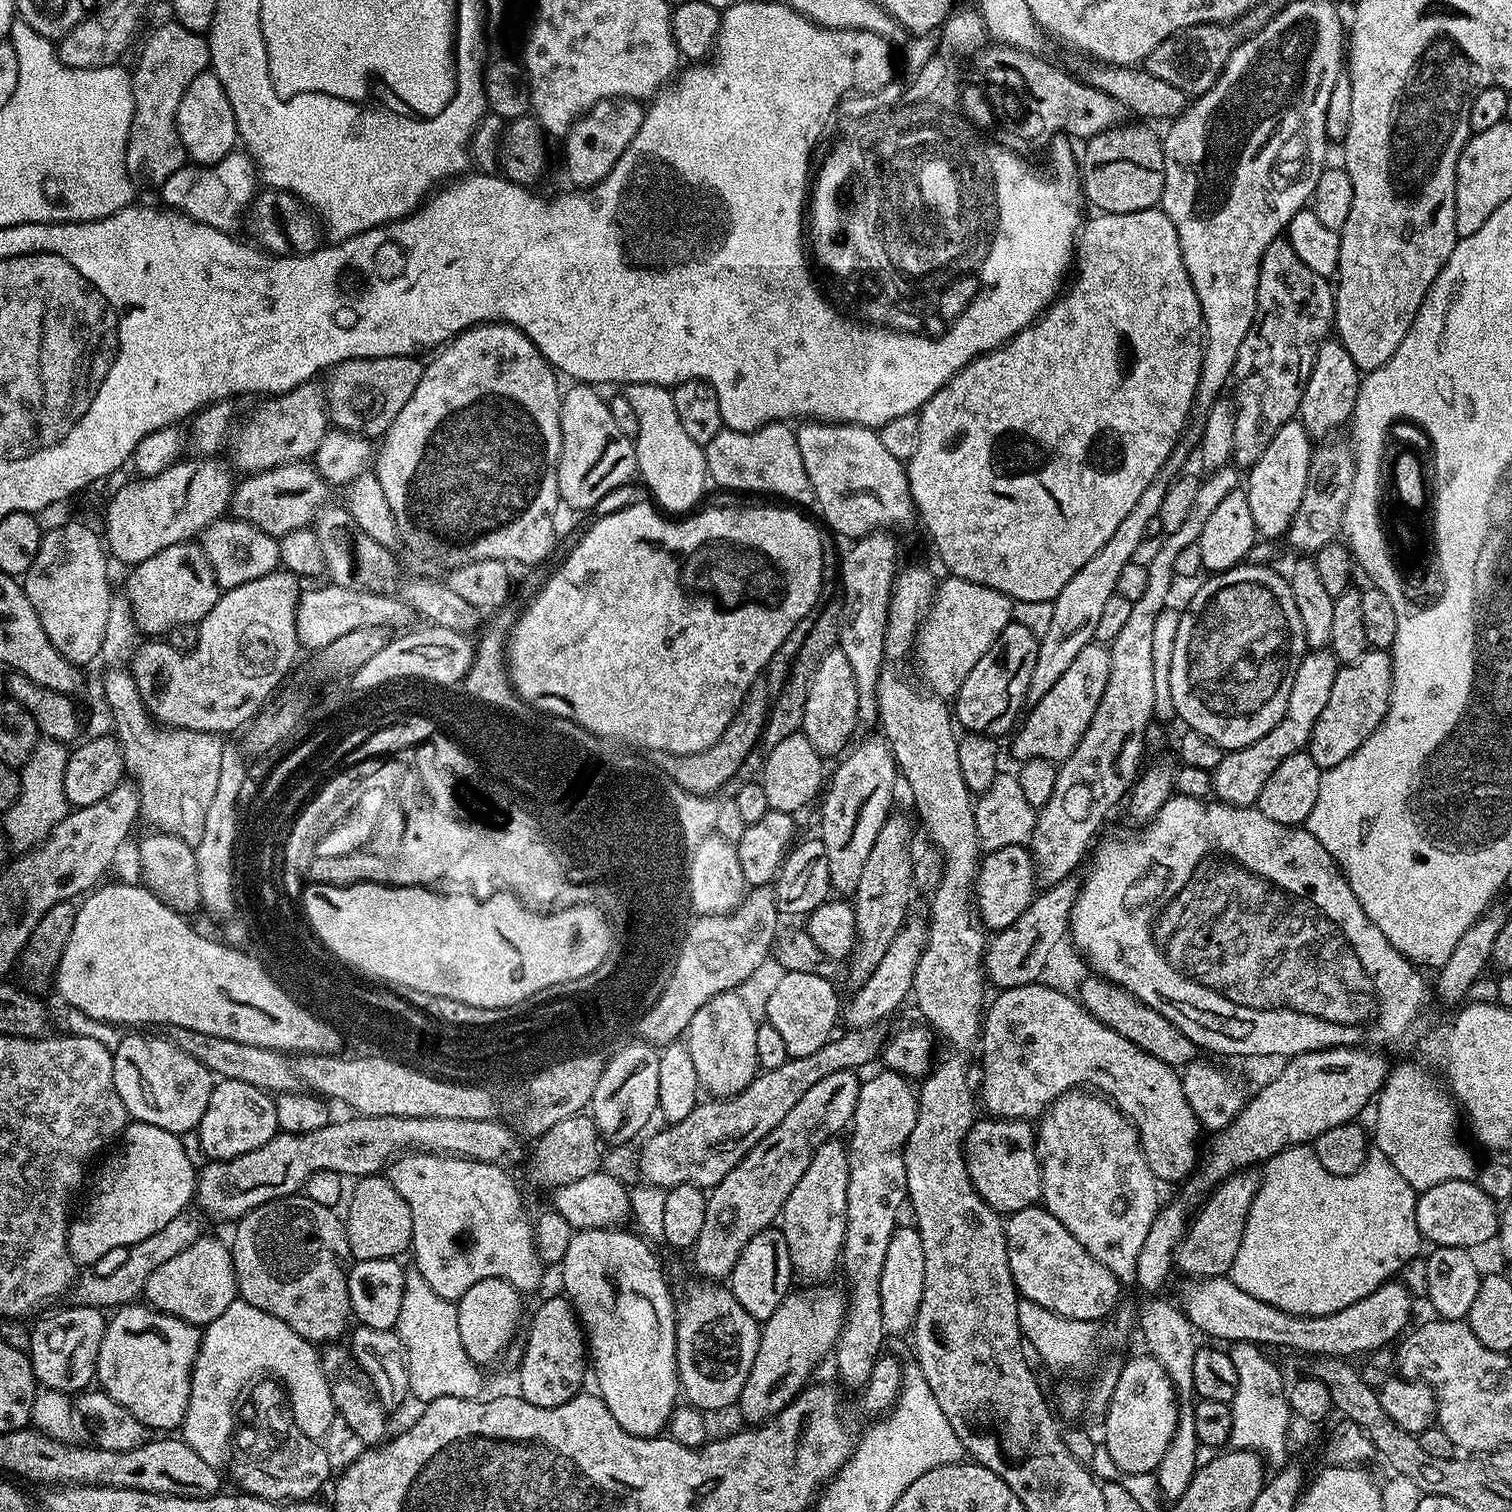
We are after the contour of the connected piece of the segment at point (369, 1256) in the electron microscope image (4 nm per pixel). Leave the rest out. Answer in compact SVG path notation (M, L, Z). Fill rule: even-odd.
M380 1174L361 1176L353 1184L346 1200L348 1216L343 1217L352 1260L390 1260L399 1257L399 1252L407 1253L412 1242L412 1215L406 1198Z

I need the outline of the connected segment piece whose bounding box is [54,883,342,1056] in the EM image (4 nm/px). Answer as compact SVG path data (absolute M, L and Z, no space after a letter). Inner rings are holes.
M108 884L97 887L95 890L87 893L83 897L82 903L77 907L76 917L74 918L74 930L70 930L70 938L66 942L66 950L62 950L60 965L56 968L54 977L54 988L60 991L60 996L72 1008L77 1008L84 1016L89 1016L92 1020L101 1020L104 1024L164 1024L168 1028L185 1028L186 1030L198 1030L198 1034L214 1034L214 1038L230 1038L234 1042L246 1042L250 1046L262 1046L263 1048L272 1048L275 1052L285 1054L319 1054L322 1056L330 1056L341 1051L340 1041L342 1036L340 1032L320 1020L314 1013L309 1012L303 1005L293 1001L289 1002L288 1008L282 1012L284 1016L278 1022L256 1022L260 1018L260 1014L252 1014L252 1010L248 1008L236 1008L234 1004L234 978L240 978L240 974L232 972L232 970L220 970L220 956L226 960L226 968L234 968L236 970L252 970L252 966L248 964L247 958L240 958L240 962L236 960L228 960L228 958L238 958L241 949L236 946L228 946L227 943L221 942L217 948L214 948L214 954L210 954L210 964L208 964L208 944L213 939L211 935L195 932L190 925L187 924L185 917L181 913L176 912L170 906L166 906L159 900L149 888L136 884Z

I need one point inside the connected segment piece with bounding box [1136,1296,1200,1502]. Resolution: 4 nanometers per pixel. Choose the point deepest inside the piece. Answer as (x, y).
(1170, 1338)

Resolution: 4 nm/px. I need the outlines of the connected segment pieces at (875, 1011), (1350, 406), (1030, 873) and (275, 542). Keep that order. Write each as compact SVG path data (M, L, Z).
M909 918L904 921L898 934L894 934L894 942L890 942L890 950L886 950L882 962L878 962L874 974L870 974L870 978L866 978L866 982L855 989L856 994L849 1004L847 1001L842 1012L842 1020L843 1023L848 1023L849 1029L871 1028L879 1025L884 1022L880 1020L886 1019L891 1012L898 1011L900 1003L912 996L912 983L918 966L918 958L922 958L922 950L927 941L927 919Z
M1329 338L1318 346L1318 354L1314 358L1312 373L1306 382L1298 413L1300 424L1306 426L1313 441L1320 442L1331 437L1328 435L1335 428L1340 428L1343 424L1345 427L1351 421L1361 379L1360 368L1354 366L1354 358L1346 354L1346 346L1342 346L1339 340Z
M1025 845L1003 846L989 851L980 861L974 889L974 904L983 927L999 930L1018 922L1018 918L1022 918L1037 895L1036 884L1038 885L1038 873L1031 851Z
M235 518L215 520L199 537L198 543L214 570L216 581L224 590L242 586L242 582L254 582L281 567L279 539L258 530L258 526L245 520Z

